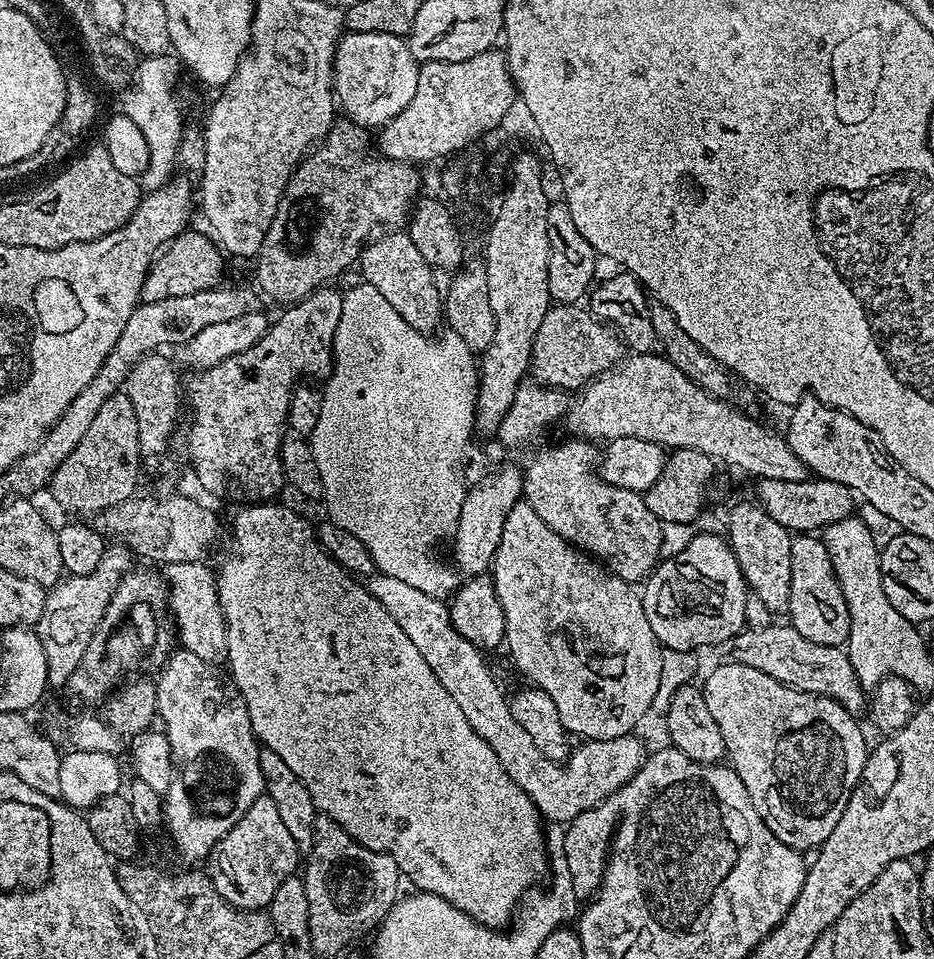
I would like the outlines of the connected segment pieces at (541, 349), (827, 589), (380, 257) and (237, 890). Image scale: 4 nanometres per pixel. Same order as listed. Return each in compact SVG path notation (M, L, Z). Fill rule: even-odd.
M553 303L548 309L546 318L542 318L542 326L538 337L538 364L540 360L539 383L561 390L580 388L601 376L604 372L611 371L625 359L624 344L620 341L621 333L613 325L605 324L593 312L579 303L557 304Z
M797 535L790 546L790 602L786 616L790 626L798 630L802 638L810 638L810 642L818 642L822 646L844 646L848 643L850 614L846 598L834 574L830 554L819 535Z
M393 230L377 241L370 241L360 252L358 261L358 269L362 275L363 283L374 286L374 290L378 290L378 294L382 294L386 298L386 302L390 302L390 306L394 306L394 310L398 310L398 314L404 321L416 328L419 332L432 334L439 324L442 324L444 314L444 301L442 299L442 288L436 285L437 273L431 264L426 262L426 258L422 258L422 254L418 251L418 246L414 246L414 242L408 237L407 231Z
M266 794L259 796L248 815L241 818L239 824L228 831L226 840L227 843L236 844L237 849L232 848L229 852L222 853L220 864L232 872L211 871L209 876L215 884L215 888L228 904L232 904L236 908L248 911L267 909L269 902L274 898L275 891L278 890L278 886L295 869L292 867L295 866L296 860L292 855L297 855L298 852L294 837L290 835L290 830L286 830L272 799ZM252 820L264 820L265 828L255 828L252 825ZM267 840L268 848L260 848L260 844L266 843ZM239 868L244 872L236 872ZM251 868L256 872L248 872Z

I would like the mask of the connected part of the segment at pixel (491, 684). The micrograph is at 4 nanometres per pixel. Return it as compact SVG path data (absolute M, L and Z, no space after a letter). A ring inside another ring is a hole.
M383 574L367 577L366 587L369 594L382 604L386 614L390 614L390 618L402 626L406 638L410 638L418 654L426 658L426 666L434 670L434 678L438 678L446 694L458 702L462 714L466 714L466 722L470 722L478 738L482 738L482 742L494 750L498 762L502 762L502 770L506 770L506 774L510 774L510 778L522 786L545 821L567 825L578 814L590 810L614 794L621 784L625 784L643 766L646 751L636 734L581 743L581 748L571 749L568 759L563 763L538 754L538 746L530 742L530 734L526 734L526 730L518 726L514 714L510 714L509 697L506 692L504 696L495 674L488 669L484 661L485 653L466 642L458 630L454 630L448 613L449 605L443 599L422 594L422 590L414 590L414 586L406 586L406 582L398 582L398 578Z

